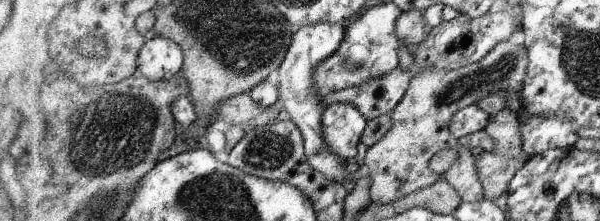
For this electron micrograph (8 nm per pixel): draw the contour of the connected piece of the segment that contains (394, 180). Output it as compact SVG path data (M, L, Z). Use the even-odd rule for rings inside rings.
M505 39L498 42L482 59L456 69L427 67L411 77L409 86L400 101L390 112L391 130L360 157L364 170L371 180L370 199L385 204L396 201L416 190L427 188L441 178L451 183L463 202L474 203L485 198L484 186L475 168L476 156L457 143L451 134L449 123L462 108L475 105L485 97L502 93L508 101L505 108L518 112L521 108L521 92L527 78L528 52L524 45ZM445 148L457 150L457 158L444 176L429 169L429 160Z

